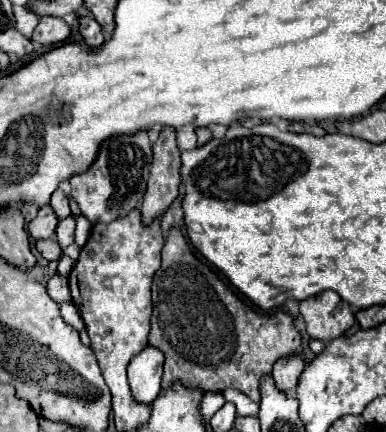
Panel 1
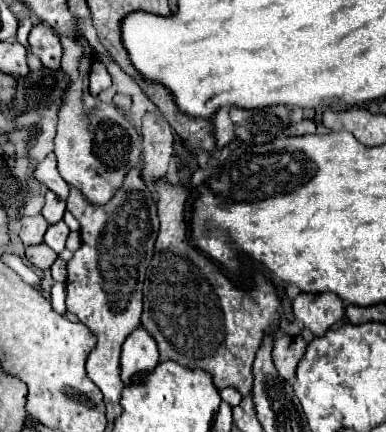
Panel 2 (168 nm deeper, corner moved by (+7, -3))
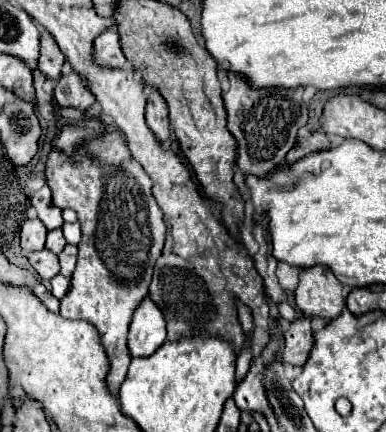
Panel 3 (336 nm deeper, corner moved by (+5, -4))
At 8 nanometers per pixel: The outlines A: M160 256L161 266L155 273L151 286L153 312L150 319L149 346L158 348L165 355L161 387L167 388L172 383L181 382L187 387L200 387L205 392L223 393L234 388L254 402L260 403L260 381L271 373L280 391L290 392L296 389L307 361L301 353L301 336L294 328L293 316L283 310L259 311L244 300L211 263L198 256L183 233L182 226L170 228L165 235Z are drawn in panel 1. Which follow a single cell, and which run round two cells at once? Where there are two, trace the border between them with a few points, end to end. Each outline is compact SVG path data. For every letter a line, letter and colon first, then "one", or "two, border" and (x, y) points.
A: two, border (300, 353), (295, 352), (283, 355), (272, 365), (271, 372)

